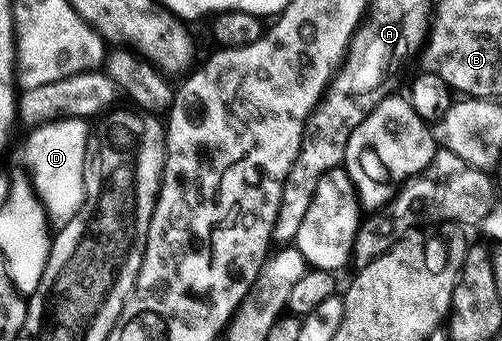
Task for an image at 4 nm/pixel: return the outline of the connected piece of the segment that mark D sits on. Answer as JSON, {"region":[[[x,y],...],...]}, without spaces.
{"region":[[[67,118],[40,124],[28,133],[25,140],[24,167],[33,182],[33,189],[41,199],[45,215],[57,226],[62,226],[80,210],[85,198],[84,148],[87,146],[90,125],[85,120]]]}

